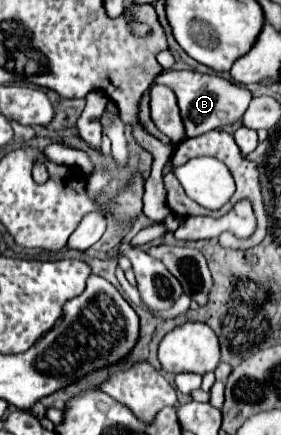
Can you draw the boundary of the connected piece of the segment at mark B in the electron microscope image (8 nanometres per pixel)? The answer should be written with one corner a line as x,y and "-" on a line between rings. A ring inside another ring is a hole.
192,70
160,72
154,78
154,84
164,84
164,86
172,88
172,92
176,94
180,116
182,116
188,138
194,138
194,136
214,130
214,128
222,128
232,122
238,122
252,100
252,94
246,88
240,88
238,84
232,84
230,80
224,80
216,74
200,74
200,72
192,72

